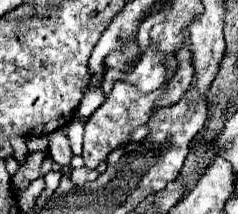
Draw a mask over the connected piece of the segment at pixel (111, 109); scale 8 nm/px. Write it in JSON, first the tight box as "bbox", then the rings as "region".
{"bbox":[82,56,178,168],"region":[[[174,56],[164,58],[164,66],[166,66],[166,82],[156,92],[144,94],[144,92],[138,92],[138,88],[134,88],[132,84],[126,84],[126,82],[114,84],[114,88],[112,88],[110,96],[106,98],[106,102],[86,122],[84,150],[82,150],[82,158],[84,158],[84,166],[86,168],[96,168],[100,162],[104,162],[108,158],[108,154],[112,150],[116,150],[118,146],[122,146],[124,142],[128,142],[130,134],[138,126],[144,126],[148,122],[148,118],[152,114],[152,108],[154,108],[154,102],[168,90],[168,82],[178,72],[178,62],[176,62]]]}

